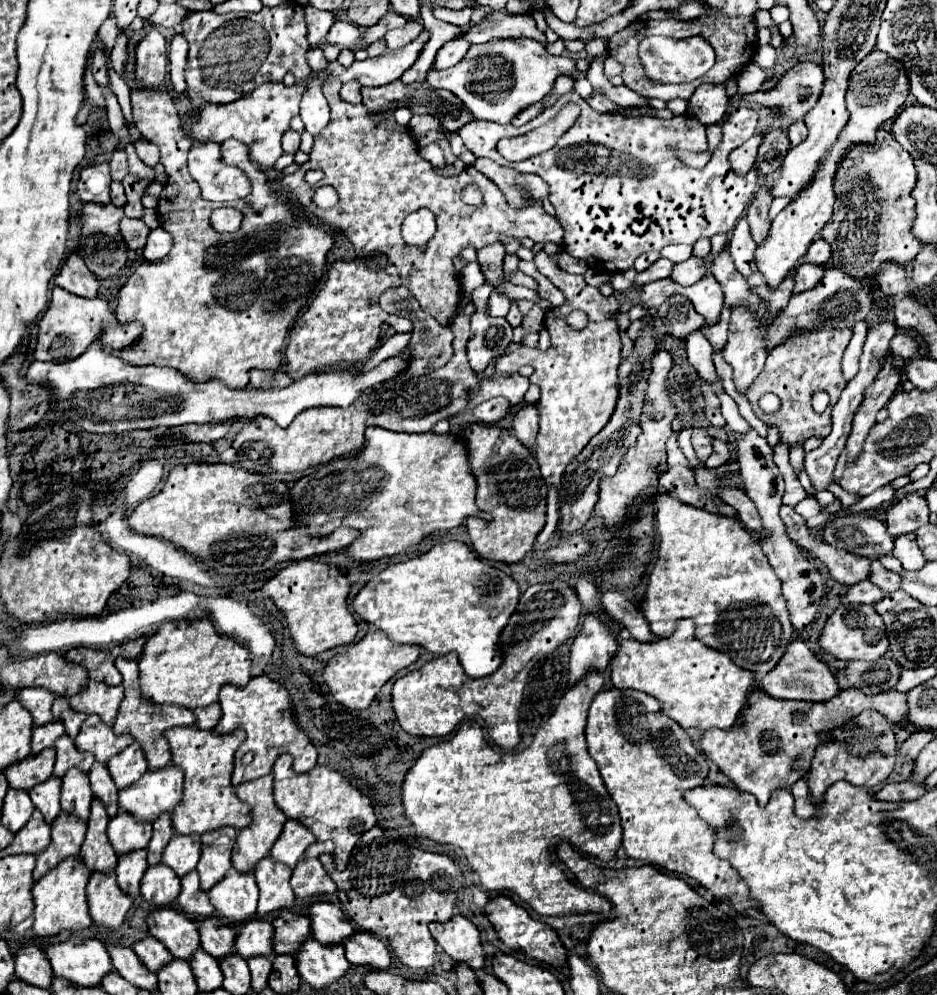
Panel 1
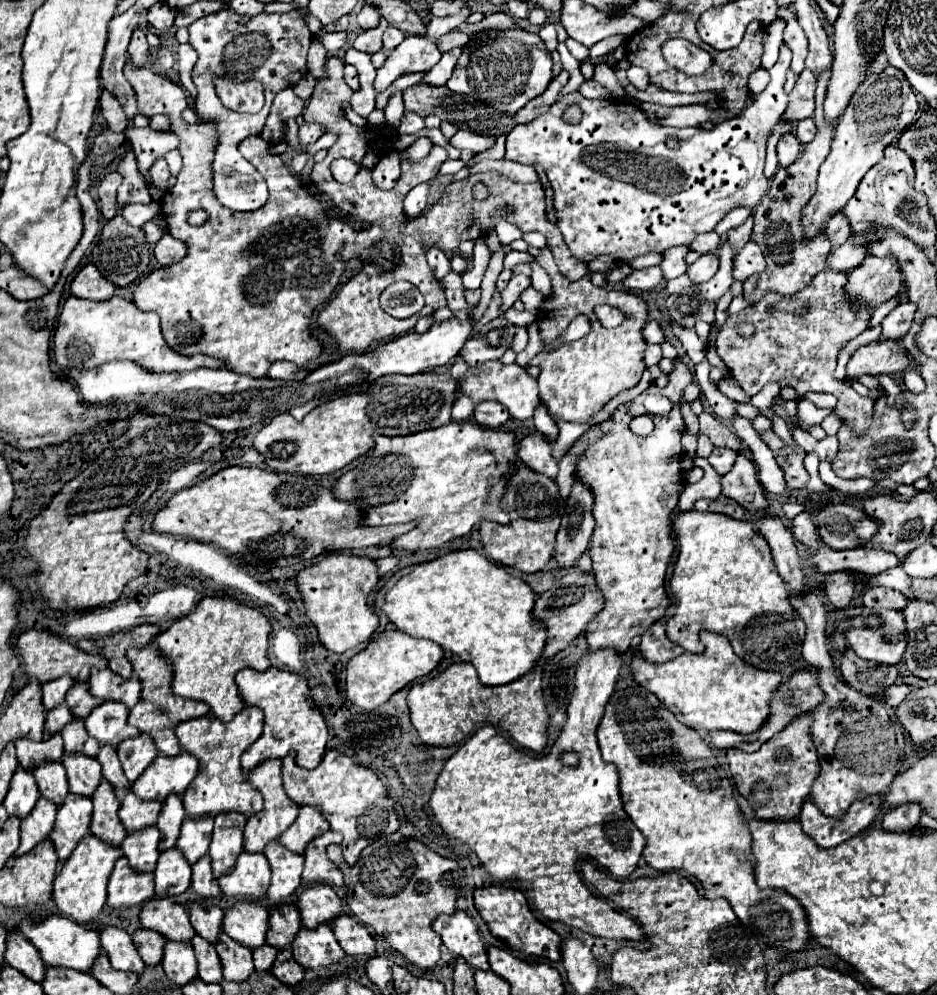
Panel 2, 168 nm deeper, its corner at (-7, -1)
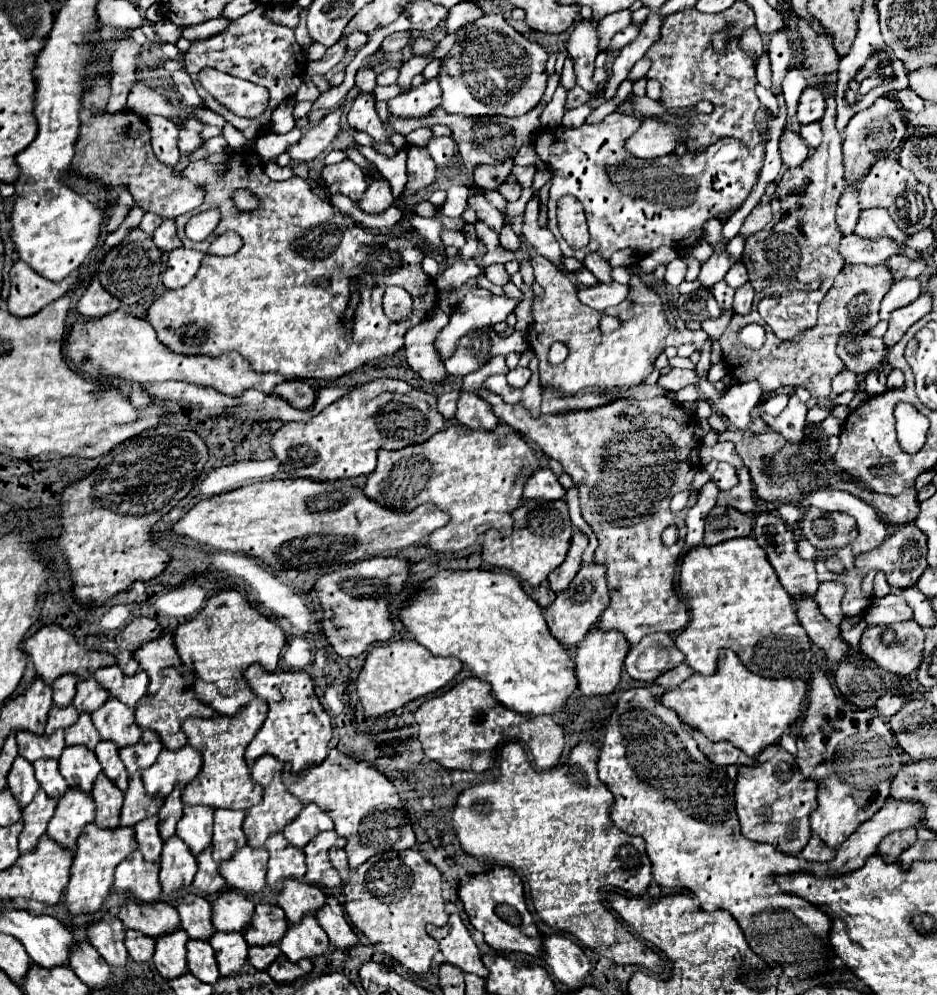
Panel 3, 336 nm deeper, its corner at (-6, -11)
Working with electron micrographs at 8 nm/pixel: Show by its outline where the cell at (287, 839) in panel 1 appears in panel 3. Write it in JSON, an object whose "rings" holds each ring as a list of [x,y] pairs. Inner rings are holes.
{"rings":[[[305,804],[299,816],[291,824],[287,824],[287,828],[283,828],[283,834],[297,848],[305,848],[313,836],[331,828],[333,820],[317,804]]]}

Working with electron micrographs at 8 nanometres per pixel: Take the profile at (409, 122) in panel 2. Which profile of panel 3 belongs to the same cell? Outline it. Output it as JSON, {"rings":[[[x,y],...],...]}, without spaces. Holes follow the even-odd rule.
{"rings":[[[437,78],[413,88],[407,94],[395,96],[393,100],[387,102],[389,112],[401,118],[409,118],[409,116],[425,116],[429,112],[433,112],[437,106],[441,104],[441,88]]]}

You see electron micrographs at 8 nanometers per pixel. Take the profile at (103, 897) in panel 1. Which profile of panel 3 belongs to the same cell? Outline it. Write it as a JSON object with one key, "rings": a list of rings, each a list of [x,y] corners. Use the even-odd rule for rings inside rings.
{"rings":[[[139,850],[131,852],[115,870],[115,888],[141,902],[155,902],[161,894],[159,864],[143,860]]]}

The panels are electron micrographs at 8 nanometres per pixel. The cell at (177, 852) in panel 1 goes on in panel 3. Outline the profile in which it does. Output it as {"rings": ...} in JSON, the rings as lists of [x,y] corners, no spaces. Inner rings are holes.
{"rings":[[[185,806],[183,818],[177,824],[177,836],[181,840],[187,840],[193,854],[203,852],[211,844],[211,820],[213,820],[213,808],[201,806]]]}

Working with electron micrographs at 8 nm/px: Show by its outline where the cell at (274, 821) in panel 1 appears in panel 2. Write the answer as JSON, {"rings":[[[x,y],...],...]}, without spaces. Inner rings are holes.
{"rings":[[[270,758],[270,762],[268,762],[268,760],[262,762],[256,770],[252,770],[252,772],[248,774],[248,782],[250,782],[250,784],[262,794],[262,798],[264,798],[264,808],[262,808],[258,814],[250,816],[248,822],[246,822],[246,828],[244,828],[244,850],[246,850],[246,852],[252,852],[252,854],[254,854],[254,852],[264,852],[266,844],[278,840],[278,836],[280,836],[288,826],[292,826],[292,822],[294,822],[296,816],[298,816],[300,806],[286,796],[286,792],[284,792],[284,788],[282,788],[282,776],[280,776],[280,772],[282,772],[282,762],[280,762],[278,758]]]}

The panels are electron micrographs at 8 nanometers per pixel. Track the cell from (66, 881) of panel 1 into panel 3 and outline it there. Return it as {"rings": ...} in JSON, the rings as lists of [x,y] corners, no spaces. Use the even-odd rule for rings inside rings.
{"rings":[[[87,824],[77,840],[77,852],[71,866],[71,880],[67,888],[67,908],[71,914],[93,914],[101,910],[113,880],[115,866],[125,860],[133,850],[135,844],[135,830],[133,828],[95,828],[95,824]]]}

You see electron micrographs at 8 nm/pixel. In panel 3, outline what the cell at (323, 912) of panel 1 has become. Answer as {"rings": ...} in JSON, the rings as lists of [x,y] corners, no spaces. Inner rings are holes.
{"rings":[[[285,880],[277,896],[277,904],[283,908],[291,924],[301,922],[305,914],[315,914],[325,904],[325,900],[327,896],[321,888],[301,880]]]}

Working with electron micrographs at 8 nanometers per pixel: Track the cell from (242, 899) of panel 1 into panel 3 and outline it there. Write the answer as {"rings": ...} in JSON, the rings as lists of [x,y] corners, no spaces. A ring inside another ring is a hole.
{"rings":[[[243,846],[227,864],[219,866],[227,886],[235,892],[259,892],[265,888],[269,852],[265,848]]]}

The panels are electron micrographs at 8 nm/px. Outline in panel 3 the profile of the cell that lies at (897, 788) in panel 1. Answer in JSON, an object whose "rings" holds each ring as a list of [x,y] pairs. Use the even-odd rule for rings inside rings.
{"rings":[[[905,828],[905,830],[897,830],[897,832],[891,832],[889,836],[885,836],[877,848],[877,854],[883,856],[883,860],[889,864],[889,862],[895,862],[899,858],[899,854],[909,848],[913,842],[917,840],[917,834],[915,834],[915,828]]]}

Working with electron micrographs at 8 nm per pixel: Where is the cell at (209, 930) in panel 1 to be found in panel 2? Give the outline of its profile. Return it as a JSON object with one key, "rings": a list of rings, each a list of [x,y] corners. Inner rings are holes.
{"rings":[[[202,904],[190,906],[190,922],[196,934],[208,940],[210,944],[216,944],[222,934],[222,920],[224,912],[218,906],[202,906]]]}

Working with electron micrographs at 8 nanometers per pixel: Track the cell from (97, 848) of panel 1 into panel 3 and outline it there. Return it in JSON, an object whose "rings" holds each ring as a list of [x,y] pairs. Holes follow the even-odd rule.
{"rings":[[[103,772],[95,778],[93,790],[91,790],[95,804],[97,804],[97,814],[95,814],[95,824],[101,828],[115,828],[119,826],[119,814],[121,814],[121,804],[123,804],[123,792],[103,776]]]}

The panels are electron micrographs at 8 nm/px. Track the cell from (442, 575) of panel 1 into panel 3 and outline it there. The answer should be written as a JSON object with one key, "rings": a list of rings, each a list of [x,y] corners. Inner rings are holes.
{"rings":[[[443,570],[427,580],[421,592],[401,610],[401,622],[421,646],[433,652],[433,656],[459,658],[479,680],[485,680],[493,686],[493,696],[501,704],[523,716],[553,716],[563,712],[571,692],[577,688],[575,664],[569,652],[555,636],[551,636],[541,606],[531,600],[523,592],[519,580],[507,572]]]}

